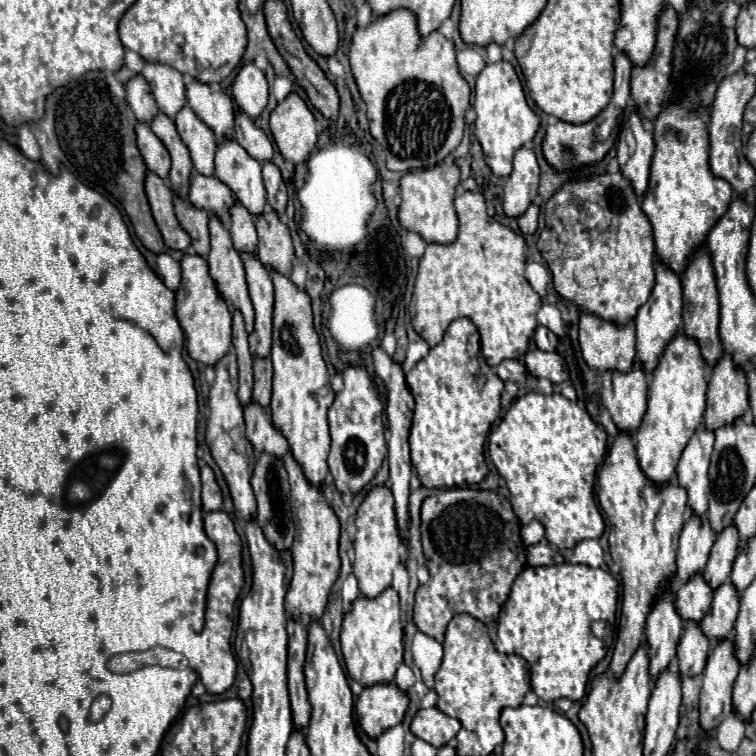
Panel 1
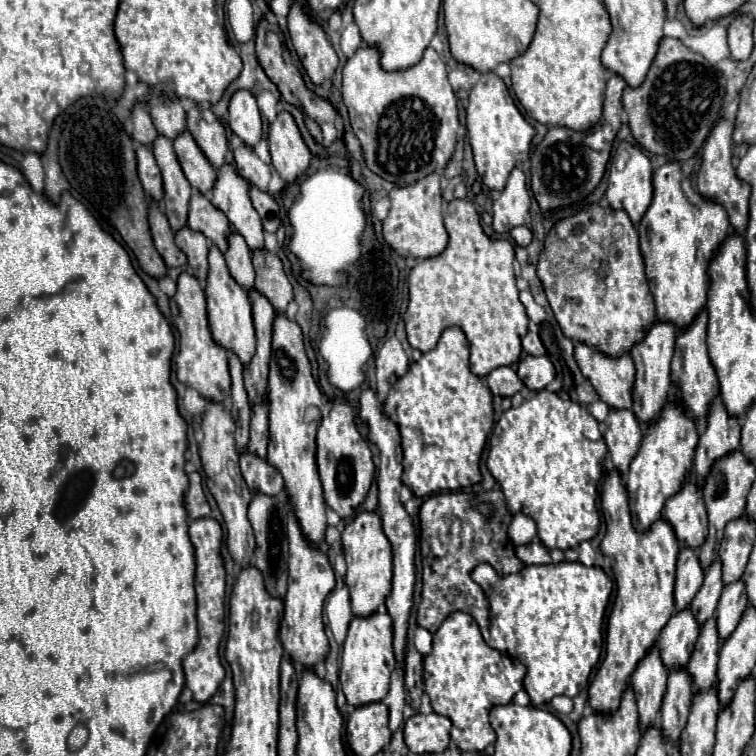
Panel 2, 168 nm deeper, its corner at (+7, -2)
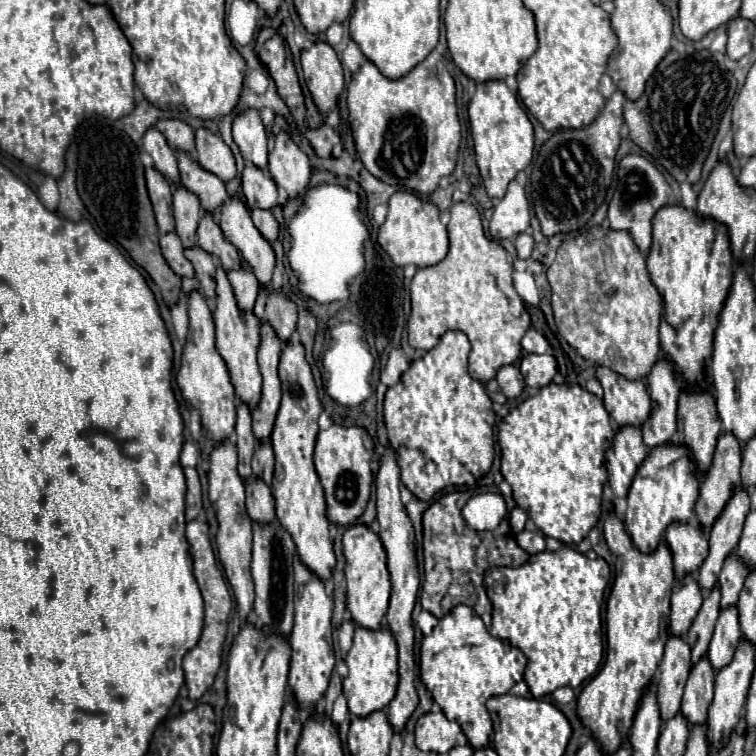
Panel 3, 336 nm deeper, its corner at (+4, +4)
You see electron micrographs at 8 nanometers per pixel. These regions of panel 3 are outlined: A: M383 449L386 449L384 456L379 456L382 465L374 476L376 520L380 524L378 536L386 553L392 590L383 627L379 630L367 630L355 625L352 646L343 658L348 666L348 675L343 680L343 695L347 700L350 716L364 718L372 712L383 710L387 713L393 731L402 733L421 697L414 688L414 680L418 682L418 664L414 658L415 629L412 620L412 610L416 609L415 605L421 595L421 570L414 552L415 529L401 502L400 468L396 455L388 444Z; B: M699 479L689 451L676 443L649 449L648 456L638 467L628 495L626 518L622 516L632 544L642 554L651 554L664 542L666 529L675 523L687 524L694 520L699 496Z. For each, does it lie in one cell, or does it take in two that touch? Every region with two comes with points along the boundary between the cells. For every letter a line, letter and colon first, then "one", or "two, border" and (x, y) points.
A: two, border (384, 625), (396, 644), (398, 667), (395, 695), (387, 705), (386, 710)
B: one

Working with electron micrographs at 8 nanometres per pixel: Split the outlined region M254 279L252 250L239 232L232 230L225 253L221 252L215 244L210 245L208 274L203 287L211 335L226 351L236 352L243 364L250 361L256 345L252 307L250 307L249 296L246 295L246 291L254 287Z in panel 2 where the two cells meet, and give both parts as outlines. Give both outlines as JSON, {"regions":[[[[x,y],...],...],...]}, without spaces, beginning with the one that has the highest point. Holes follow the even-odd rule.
{"regions":[[[[232,230],[224,256],[229,273],[237,284],[246,290],[254,287],[255,270],[252,264],[252,250],[249,249],[245,238],[239,232]]],[[[211,244],[209,247],[208,274],[203,287],[211,335],[217,344],[223,346],[226,351],[236,352],[241,363],[246,364],[253,356],[256,345],[252,307],[250,307],[249,296],[246,295],[247,290],[237,284],[237,281],[231,276],[224,253],[215,244]]]]}

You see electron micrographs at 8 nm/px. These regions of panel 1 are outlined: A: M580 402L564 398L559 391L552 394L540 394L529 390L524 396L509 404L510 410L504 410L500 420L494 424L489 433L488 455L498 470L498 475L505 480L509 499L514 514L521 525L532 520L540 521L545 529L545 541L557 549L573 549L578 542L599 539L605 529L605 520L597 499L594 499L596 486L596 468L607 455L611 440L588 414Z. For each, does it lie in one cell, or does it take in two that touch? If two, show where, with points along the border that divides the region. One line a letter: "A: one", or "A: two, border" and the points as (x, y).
A: one

